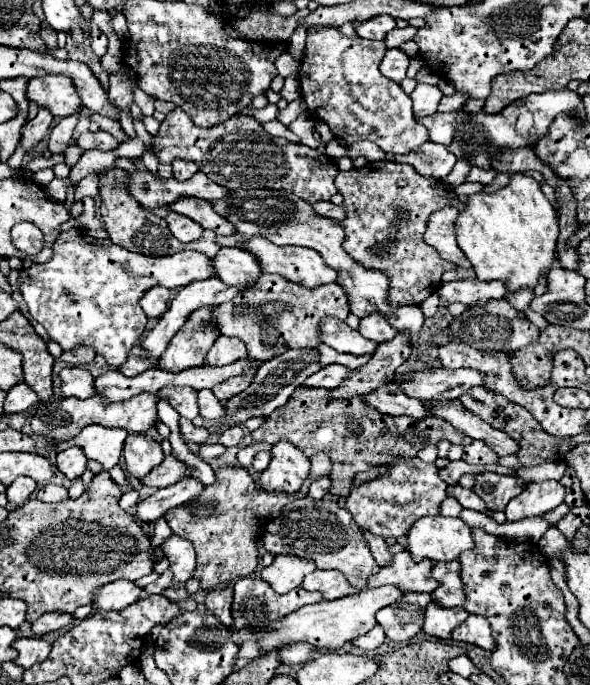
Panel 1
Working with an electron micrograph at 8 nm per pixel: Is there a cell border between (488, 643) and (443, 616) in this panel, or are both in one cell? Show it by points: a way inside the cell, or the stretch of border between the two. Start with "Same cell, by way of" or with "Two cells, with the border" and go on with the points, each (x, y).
Two cells, with the border (452, 639), (453, 631), (459, 625), (461, 625), (461, 623), (464, 623), (470, 614)

